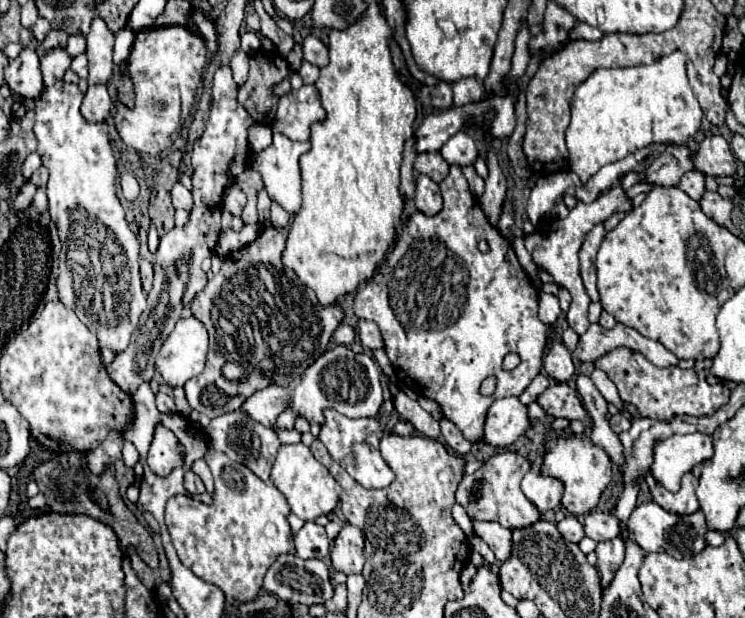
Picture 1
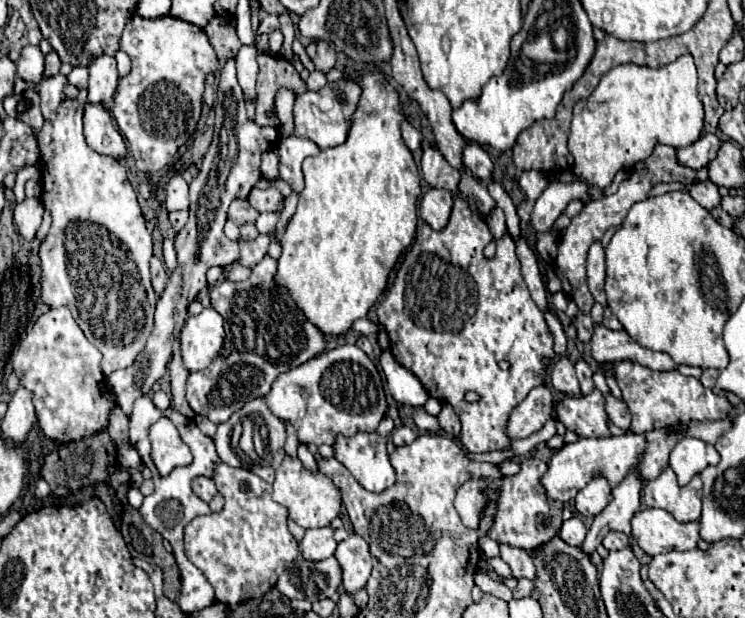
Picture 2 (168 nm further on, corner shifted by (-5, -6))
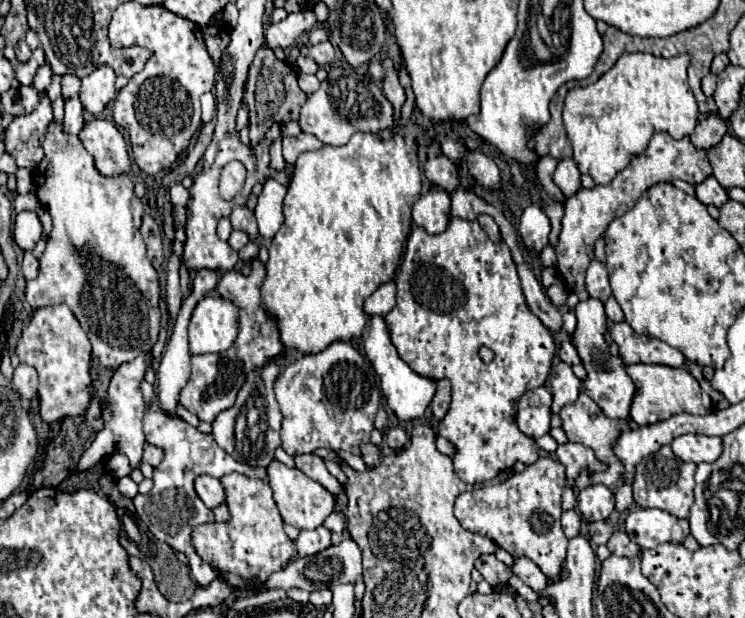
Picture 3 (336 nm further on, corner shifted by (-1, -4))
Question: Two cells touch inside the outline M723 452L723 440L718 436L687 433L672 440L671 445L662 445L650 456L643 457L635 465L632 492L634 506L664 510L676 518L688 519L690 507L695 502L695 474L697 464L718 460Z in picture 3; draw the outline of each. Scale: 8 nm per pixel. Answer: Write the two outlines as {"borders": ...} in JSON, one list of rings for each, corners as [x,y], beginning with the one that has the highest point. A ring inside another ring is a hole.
{"borders":[[[[687,433],[674,438],[671,447],[680,460],[695,462],[697,465],[718,460],[723,452],[723,440],[718,436]]],[[[662,445],[650,456],[643,457],[635,465],[632,492],[634,492],[634,506],[664,510],[676,518],[688,519],[690,507],[695,502],[695,462],[683,461],[674,454],[671,445]]]]}

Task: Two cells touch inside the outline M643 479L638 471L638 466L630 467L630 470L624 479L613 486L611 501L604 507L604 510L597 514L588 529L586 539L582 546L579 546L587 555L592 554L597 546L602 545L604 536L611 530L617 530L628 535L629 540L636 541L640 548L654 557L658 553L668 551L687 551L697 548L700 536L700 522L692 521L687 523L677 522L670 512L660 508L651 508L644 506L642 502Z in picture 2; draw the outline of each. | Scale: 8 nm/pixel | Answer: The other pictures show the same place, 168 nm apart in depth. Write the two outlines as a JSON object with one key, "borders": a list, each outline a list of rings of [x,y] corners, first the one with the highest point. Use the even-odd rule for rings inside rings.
{"borders":[[[[638,466],[630,467],[627,476],[617,486],[612,487],[611,501],[594,518],[586,539],[579,546],[581,550],[587,555],[592,554],[597,546],[602,545],[604,536],[611,530],[622,532],[628,535],[629,540],[633,540],[631,521],[635,512],[643,508],[643,483]]],[[[644,506],[636,511],[631,521],[633,540],[654,557],[668,551],[687,551],[697,548],[700,522],[677,522],[670,512]]]]}

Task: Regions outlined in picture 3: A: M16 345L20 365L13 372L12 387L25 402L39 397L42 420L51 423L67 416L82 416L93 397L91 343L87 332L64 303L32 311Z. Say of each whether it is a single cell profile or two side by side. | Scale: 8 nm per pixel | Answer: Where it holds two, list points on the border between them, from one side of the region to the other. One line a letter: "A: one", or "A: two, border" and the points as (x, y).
A: two, border (20, 362), (31, 365), (37, 371), (38, 386), (36, 395)

